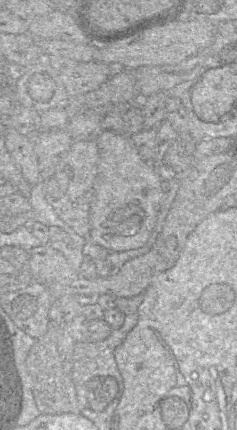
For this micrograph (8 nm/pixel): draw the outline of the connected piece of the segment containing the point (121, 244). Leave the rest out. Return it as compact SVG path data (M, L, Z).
M101 130L96 139L99 163L90 208L88 239L109 252L128 251L146 244L154 228L162 196L162 181L155 167L144 160L123 132Z

